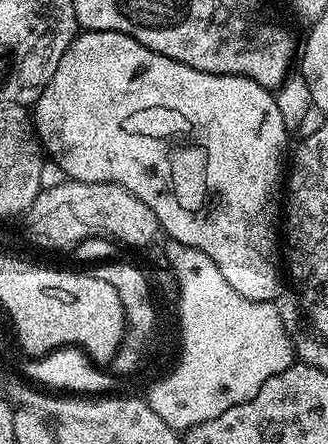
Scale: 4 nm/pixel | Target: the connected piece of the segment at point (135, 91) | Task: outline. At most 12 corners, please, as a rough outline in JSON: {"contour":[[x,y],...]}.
{"contour":[[113,30],[34,104],[234,292],[279,299],[276,95]]}

